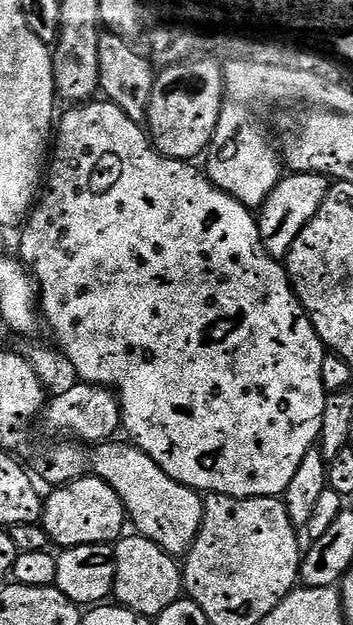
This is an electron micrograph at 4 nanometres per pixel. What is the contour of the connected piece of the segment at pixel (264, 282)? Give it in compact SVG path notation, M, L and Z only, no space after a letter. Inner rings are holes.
M107 99L89 100L87 103L76 103L71 106L72 109L64 118L61 116L58 121L58 132L54 137L54 148L50 153L50 164L46 169L46 188L39 194L34 208L28 215L28 220L22 226L24 234L20 237L20 253L18 257L26 266L29 273L32 274L38 286L38 305L42 310L42 321L52 332L55 348L62 354L63 360L72 364L72 369L77 373L81 382L90 385L103 385L105 387L114 387L115 392L120 399L120 416L122 418L122 429L126 434L129 433L131 444L137 449L141 449L170 479L182 483L186 487L195 489L204 495L221 493L227 497L280 497L290 487L290 479L294 479L294 471L298 471L302 459L320 440L320 428L322 427L322 411L326 400L326 390L322 383L322 363L326 356L324 344L320 341L319 335L314 331L312 320L304 312L303 305L296 298L296 291L288 280L288 270L277 258L271 257L266 251L266 247L260 238L260 226L253 210L247 205L242 204L238 199L234 199L229 193L223 193L217 185L212 184L203 172L195 169L195 164L187 160L178 158L168 158L156 150L152 144L152 138L146 132L145 126L139 121L130 119L115 103Z

